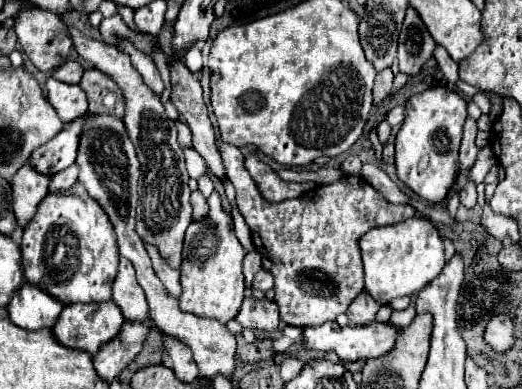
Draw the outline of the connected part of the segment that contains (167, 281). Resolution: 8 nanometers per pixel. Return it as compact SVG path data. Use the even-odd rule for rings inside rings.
M145 243L145 249L153 261L153 269L155 269L155 275L161 279L161 283L165 285L165 289L173 295L173 297L179 297L181 295L181 285L179 285L179 271L169 267L165 261L161 261L161 255L157 251L157 247L153 245L147 245Z

